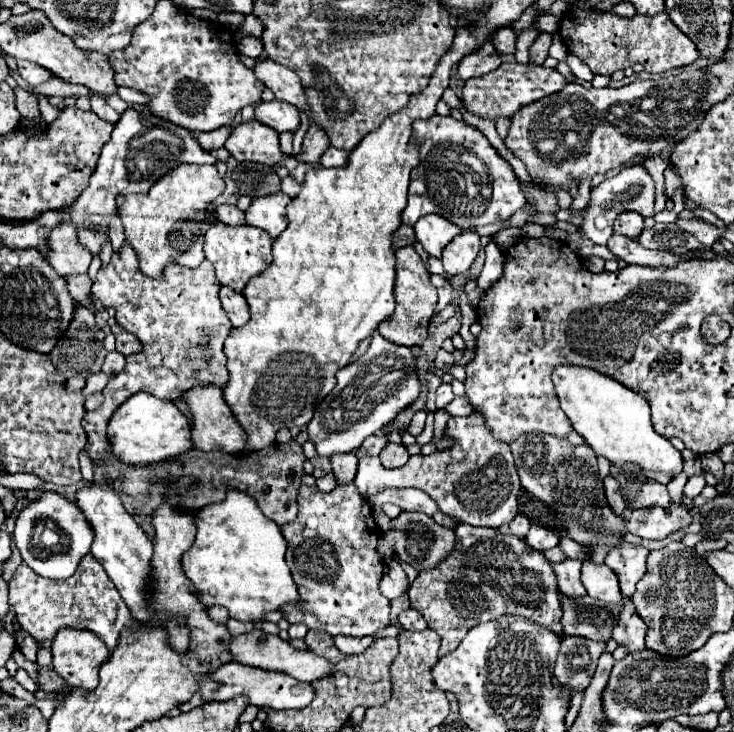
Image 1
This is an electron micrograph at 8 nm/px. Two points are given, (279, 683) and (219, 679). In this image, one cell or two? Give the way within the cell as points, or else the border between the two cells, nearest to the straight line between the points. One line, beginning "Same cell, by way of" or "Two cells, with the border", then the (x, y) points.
Same cell, by way of (249, 682)

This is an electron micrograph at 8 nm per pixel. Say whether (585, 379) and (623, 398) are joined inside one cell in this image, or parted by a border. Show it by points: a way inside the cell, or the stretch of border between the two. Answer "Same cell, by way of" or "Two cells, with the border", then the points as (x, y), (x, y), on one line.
Same cell, by way of (604, 391)

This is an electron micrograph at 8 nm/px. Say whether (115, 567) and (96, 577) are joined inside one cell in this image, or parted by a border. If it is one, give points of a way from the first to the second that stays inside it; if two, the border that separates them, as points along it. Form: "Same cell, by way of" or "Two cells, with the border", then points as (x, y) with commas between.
Two cells, with the border (90, 553), (104, 567), (111, 583), (114, 583), (118, 592), (122, 595), (135, 621)

